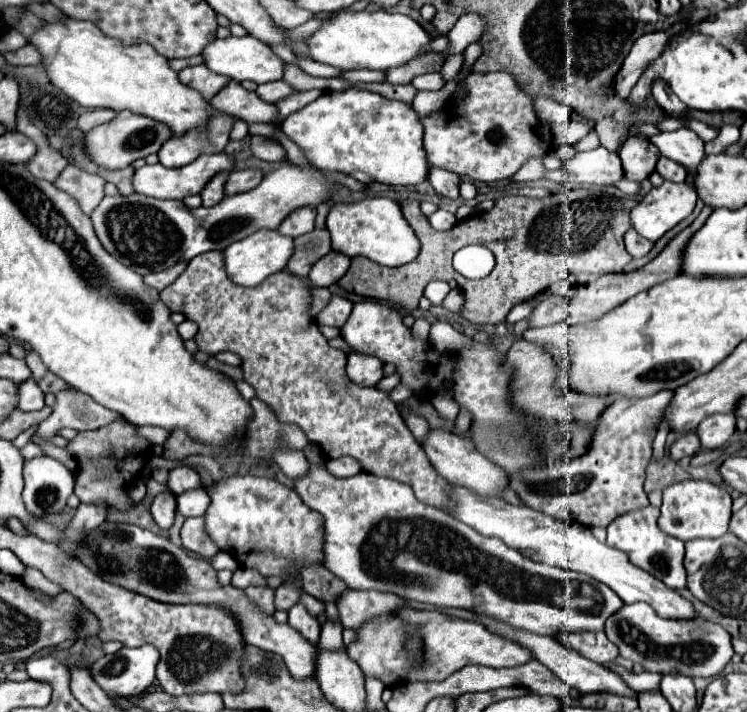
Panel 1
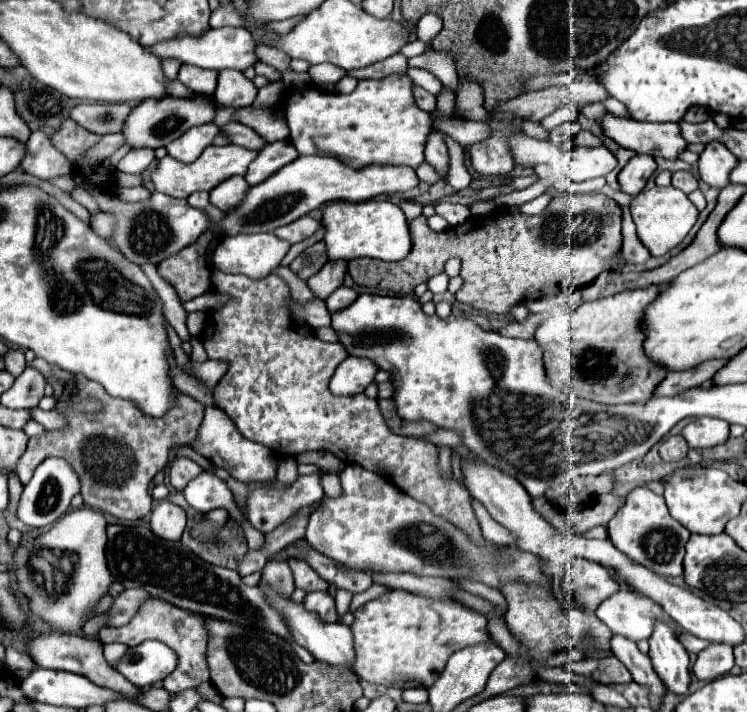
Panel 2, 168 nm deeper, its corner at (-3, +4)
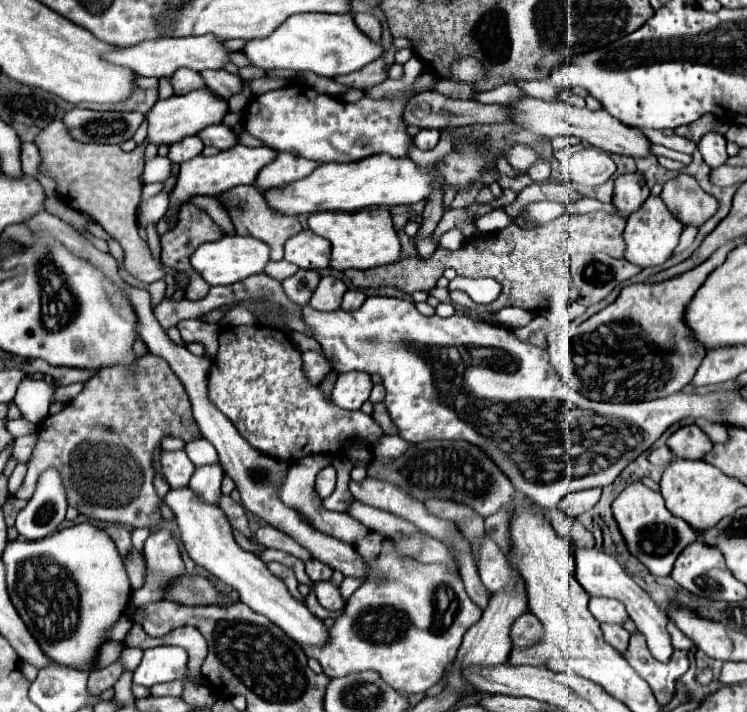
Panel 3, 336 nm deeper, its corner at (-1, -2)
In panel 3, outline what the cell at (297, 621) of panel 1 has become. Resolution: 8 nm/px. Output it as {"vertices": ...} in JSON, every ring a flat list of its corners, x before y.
{"vertices":[[318,581,318,583,314,583,314,593,316,593,318,603,324,609,340,611,346,605,344,599,342,599,342,595,340,595,340,587,334,585,332,581]]}

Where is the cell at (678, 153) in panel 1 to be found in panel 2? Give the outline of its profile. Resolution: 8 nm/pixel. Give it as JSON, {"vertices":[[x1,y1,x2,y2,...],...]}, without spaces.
{"vertices":[[606,115,604,119,596,119,596,123,622,147,654,155,657,164,658,157,661,161,678,159,678,155,688,149,688,141,682,137,678,123,640,123,616,115]]}

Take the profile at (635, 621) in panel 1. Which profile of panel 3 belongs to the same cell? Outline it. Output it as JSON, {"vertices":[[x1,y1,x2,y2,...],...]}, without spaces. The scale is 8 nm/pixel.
{"vertices":[[590,597,588,605,590,613,600,621,600,623,624,623,628,619,626,609,622,607,620,601,608,599,608,597]]}

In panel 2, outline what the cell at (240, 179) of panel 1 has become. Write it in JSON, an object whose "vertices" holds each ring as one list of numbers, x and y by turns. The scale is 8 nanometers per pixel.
{"vertices":[[276,141,276,143,268,143,258,157,250,163,248,173,244,175,248,185,256,185,262,183,264,179,268,179,272,173,276,173,280,167,288,165,290,161,294,161,298,157,296,147,292,147,290,141]]}

